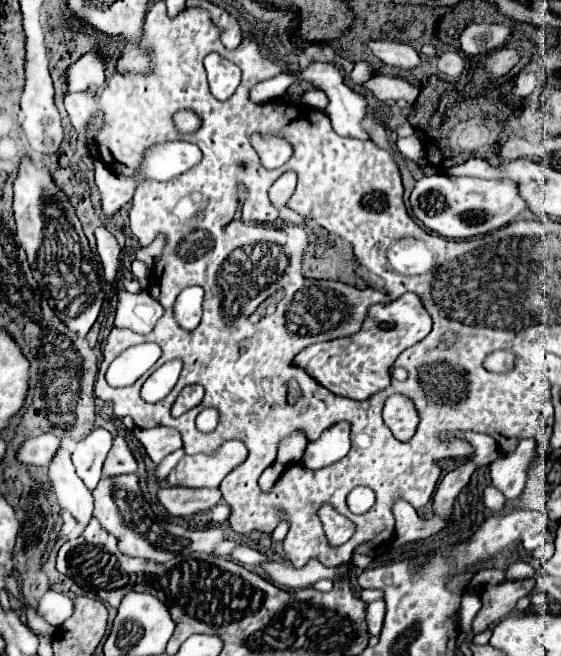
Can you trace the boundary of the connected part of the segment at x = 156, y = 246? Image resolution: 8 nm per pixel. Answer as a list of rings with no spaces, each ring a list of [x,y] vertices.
[[[158,236],[152,244],[145,248],[137,248],[134,250],[131,255],[134,260],[140,260],[142,262],[146,262],[148,264],[148,268],[152,270],[152,266],[154,266],[154,262],[160,258],[160,252],[162,252],[162,248],[164,248],[164,238],[162,236]]]

